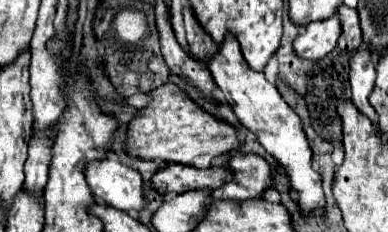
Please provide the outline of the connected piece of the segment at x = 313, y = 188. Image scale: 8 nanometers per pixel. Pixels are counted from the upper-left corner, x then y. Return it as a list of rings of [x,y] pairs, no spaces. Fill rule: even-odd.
[[[227,33],[223,43],[217,47],[215,59],[211,59],[211,63],[207,63],[207,67],[209,67],[215,83],[221,87],[225,101],[237,113],[239,121],[247,129],[251,129],[259,137],[259,143],[265,147],[265,151],[271,153],[279,161],[279,165],[285,167],[285,173],[291,179],[291,187],[299,195],[297,201],[303,207],[301,211],[309,213],[315,207],[323,207],[325,199],[323,199],[323,189],[321,189],[321,177],[313,169],[311,147],[309,147],[307,137],[301,129],[299,115],[285,103],[285,99],[277,91],[277,87],[273,83],[269,83],[263,73],[247,67],[235,35]]]

